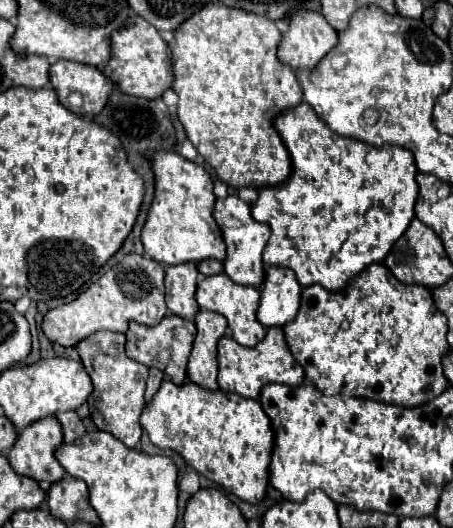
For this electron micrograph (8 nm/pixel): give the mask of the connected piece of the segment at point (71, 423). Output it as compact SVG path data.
M75 411L57 413L57 419L63 423L63 435L65 435L67 443L75 443L75 439L81 439L87 433L85 423L81 421L81 417Z

